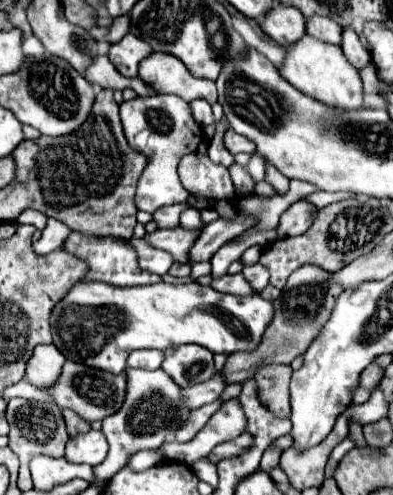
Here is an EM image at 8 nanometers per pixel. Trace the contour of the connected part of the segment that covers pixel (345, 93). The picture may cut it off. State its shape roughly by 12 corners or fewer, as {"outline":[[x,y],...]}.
{"outline":[[304,35],[280,73],[344,111],[364,107],[360,73],[336,45]]}

